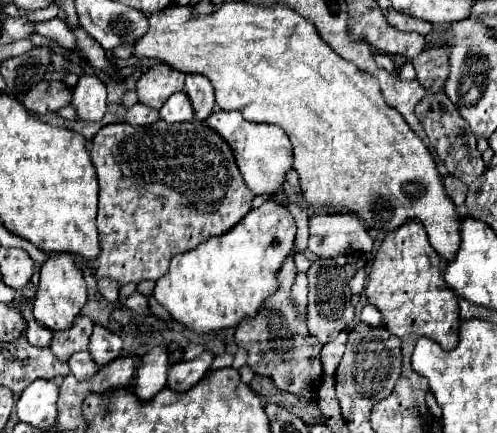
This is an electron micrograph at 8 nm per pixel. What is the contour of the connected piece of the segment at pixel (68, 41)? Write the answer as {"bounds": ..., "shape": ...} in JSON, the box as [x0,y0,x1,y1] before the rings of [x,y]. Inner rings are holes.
{"bounds":[34,19,86,60],"shape":[[[52,19],[52,21],[44,21],[44,23],[34,23],[36,25],[36,31],[38,35],[44,35],[48,39],[52,39],[56,45],[60,45],[62,49],[68,49],[68,51],[76,51],[80,58],[86,60],[86,57],[78,49],[78,43],[76,43],[76,37],[74,37],[74,31],[66,25],[66,21],[62,19]]]}

